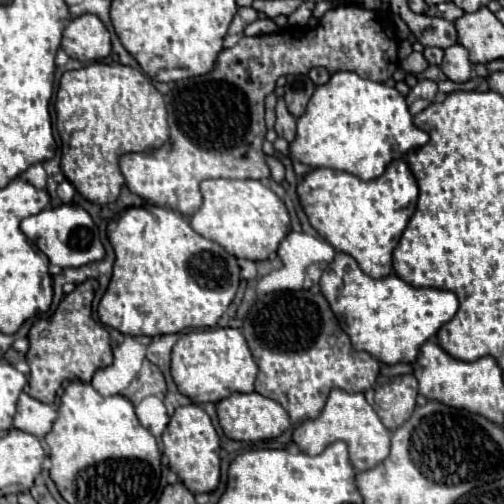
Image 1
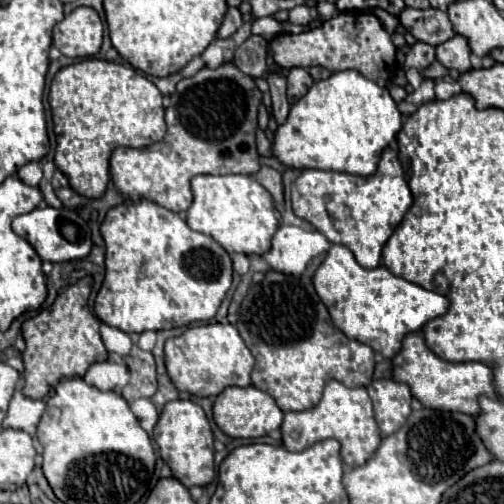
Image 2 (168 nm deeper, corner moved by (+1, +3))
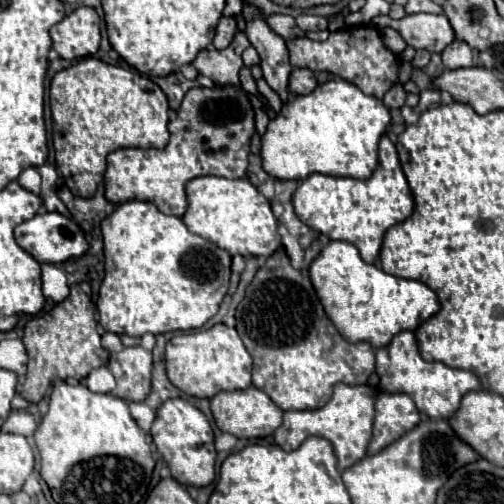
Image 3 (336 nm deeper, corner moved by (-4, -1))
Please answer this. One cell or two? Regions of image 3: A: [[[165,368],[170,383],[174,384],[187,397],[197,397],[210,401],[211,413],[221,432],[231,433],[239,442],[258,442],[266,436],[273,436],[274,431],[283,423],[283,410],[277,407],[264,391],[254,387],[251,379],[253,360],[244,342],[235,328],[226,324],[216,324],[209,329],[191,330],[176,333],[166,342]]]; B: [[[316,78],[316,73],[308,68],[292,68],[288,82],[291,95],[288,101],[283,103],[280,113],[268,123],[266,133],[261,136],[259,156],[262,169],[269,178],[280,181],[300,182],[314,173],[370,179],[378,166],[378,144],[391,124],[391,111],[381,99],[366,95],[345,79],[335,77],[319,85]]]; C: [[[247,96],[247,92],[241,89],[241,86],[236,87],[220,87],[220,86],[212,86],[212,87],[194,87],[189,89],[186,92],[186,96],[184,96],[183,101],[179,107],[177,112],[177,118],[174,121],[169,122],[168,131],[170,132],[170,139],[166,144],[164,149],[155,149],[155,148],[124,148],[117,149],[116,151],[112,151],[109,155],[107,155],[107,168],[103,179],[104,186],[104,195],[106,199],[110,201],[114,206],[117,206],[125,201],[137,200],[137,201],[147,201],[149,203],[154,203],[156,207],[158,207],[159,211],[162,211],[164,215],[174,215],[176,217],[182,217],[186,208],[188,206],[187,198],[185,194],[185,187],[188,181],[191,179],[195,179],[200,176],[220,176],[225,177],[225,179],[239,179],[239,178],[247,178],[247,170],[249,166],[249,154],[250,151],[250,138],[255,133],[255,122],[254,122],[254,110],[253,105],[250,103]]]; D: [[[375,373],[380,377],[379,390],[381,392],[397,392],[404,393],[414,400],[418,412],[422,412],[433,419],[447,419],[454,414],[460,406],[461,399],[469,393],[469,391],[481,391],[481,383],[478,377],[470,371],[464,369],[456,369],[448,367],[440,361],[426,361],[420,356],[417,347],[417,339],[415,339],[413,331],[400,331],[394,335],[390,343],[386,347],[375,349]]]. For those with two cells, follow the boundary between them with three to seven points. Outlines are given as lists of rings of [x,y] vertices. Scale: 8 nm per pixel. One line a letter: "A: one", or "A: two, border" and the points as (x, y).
A: two, border (253, 384), (246, 388), (220, 390), (208, 399)
B: two, border (318, 85), (306, 94), (290, 95)
C: one
D: one

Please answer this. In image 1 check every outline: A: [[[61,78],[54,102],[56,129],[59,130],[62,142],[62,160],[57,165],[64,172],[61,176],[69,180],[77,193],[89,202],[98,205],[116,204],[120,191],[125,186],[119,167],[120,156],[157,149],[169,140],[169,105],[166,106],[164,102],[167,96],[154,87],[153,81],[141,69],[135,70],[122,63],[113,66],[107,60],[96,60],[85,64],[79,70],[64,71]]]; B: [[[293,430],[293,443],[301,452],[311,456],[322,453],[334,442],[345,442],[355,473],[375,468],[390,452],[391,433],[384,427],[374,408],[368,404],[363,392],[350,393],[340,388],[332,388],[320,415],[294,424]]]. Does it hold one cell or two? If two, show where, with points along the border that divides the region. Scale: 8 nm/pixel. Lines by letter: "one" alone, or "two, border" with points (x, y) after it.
A: one
B: one

